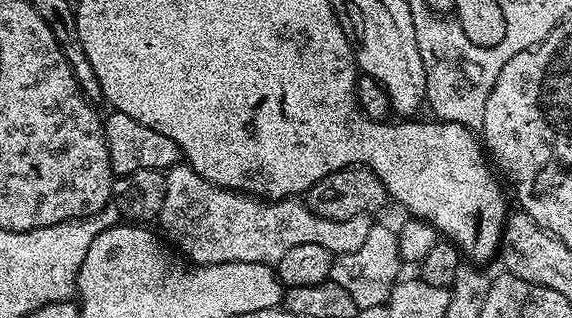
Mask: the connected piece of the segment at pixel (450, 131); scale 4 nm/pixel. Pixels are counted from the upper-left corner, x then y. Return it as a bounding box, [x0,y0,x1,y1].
[393,120,508,264]

